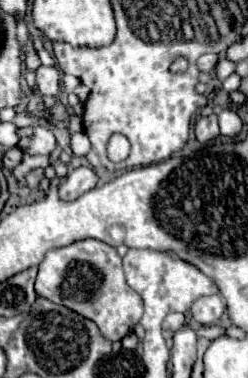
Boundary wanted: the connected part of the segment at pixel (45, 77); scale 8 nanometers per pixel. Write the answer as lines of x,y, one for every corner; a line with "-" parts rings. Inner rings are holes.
51,66
37,68
37,90
45,98
59,98
61,94
61,72

